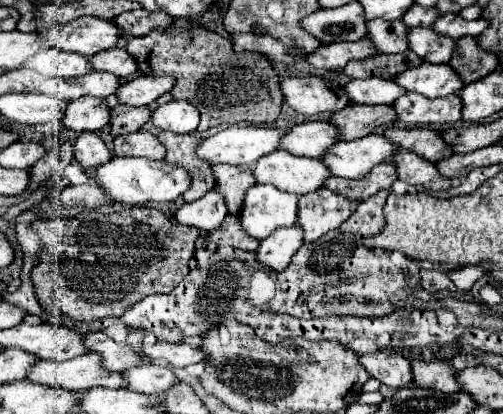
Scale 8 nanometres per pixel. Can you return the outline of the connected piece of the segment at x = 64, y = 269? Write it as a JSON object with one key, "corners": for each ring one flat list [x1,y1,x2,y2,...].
{"corners":[[146,205,108,215,102,215,98,211,80,211,74,217,38,221,34,223,34,229,50,245,46,251,42,251,40,261,32,269,32,281,40,303,44,305,46,301,50,311,58,307,60,313,72,321,88,323,122,315,130,305,152,293,170,293,188,273,188,261,194,255,194,243,200,235,198,229,180,225,176,217,168,217,166,213]]}

